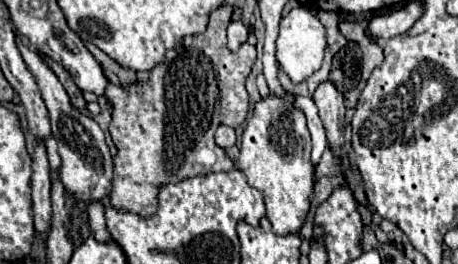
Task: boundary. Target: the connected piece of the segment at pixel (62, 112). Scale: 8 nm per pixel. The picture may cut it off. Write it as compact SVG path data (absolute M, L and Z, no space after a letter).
M17 37L17 47L23 55L23 61L27 63L29 71L35 75L41 97L49 109L49 119L51 119L51 133L59 143L59 157L61 157L61 169L59 169L59 179L65 185L67 193L71 193L75 199L93 203L101 201L109 195L111 191L111 179L113 179L113 157L109 153L109 147L105 143L105 135L101 127L89 117L81 115L69 101L63 85L55 77L55 73L47 67L43 57L21 37Z

